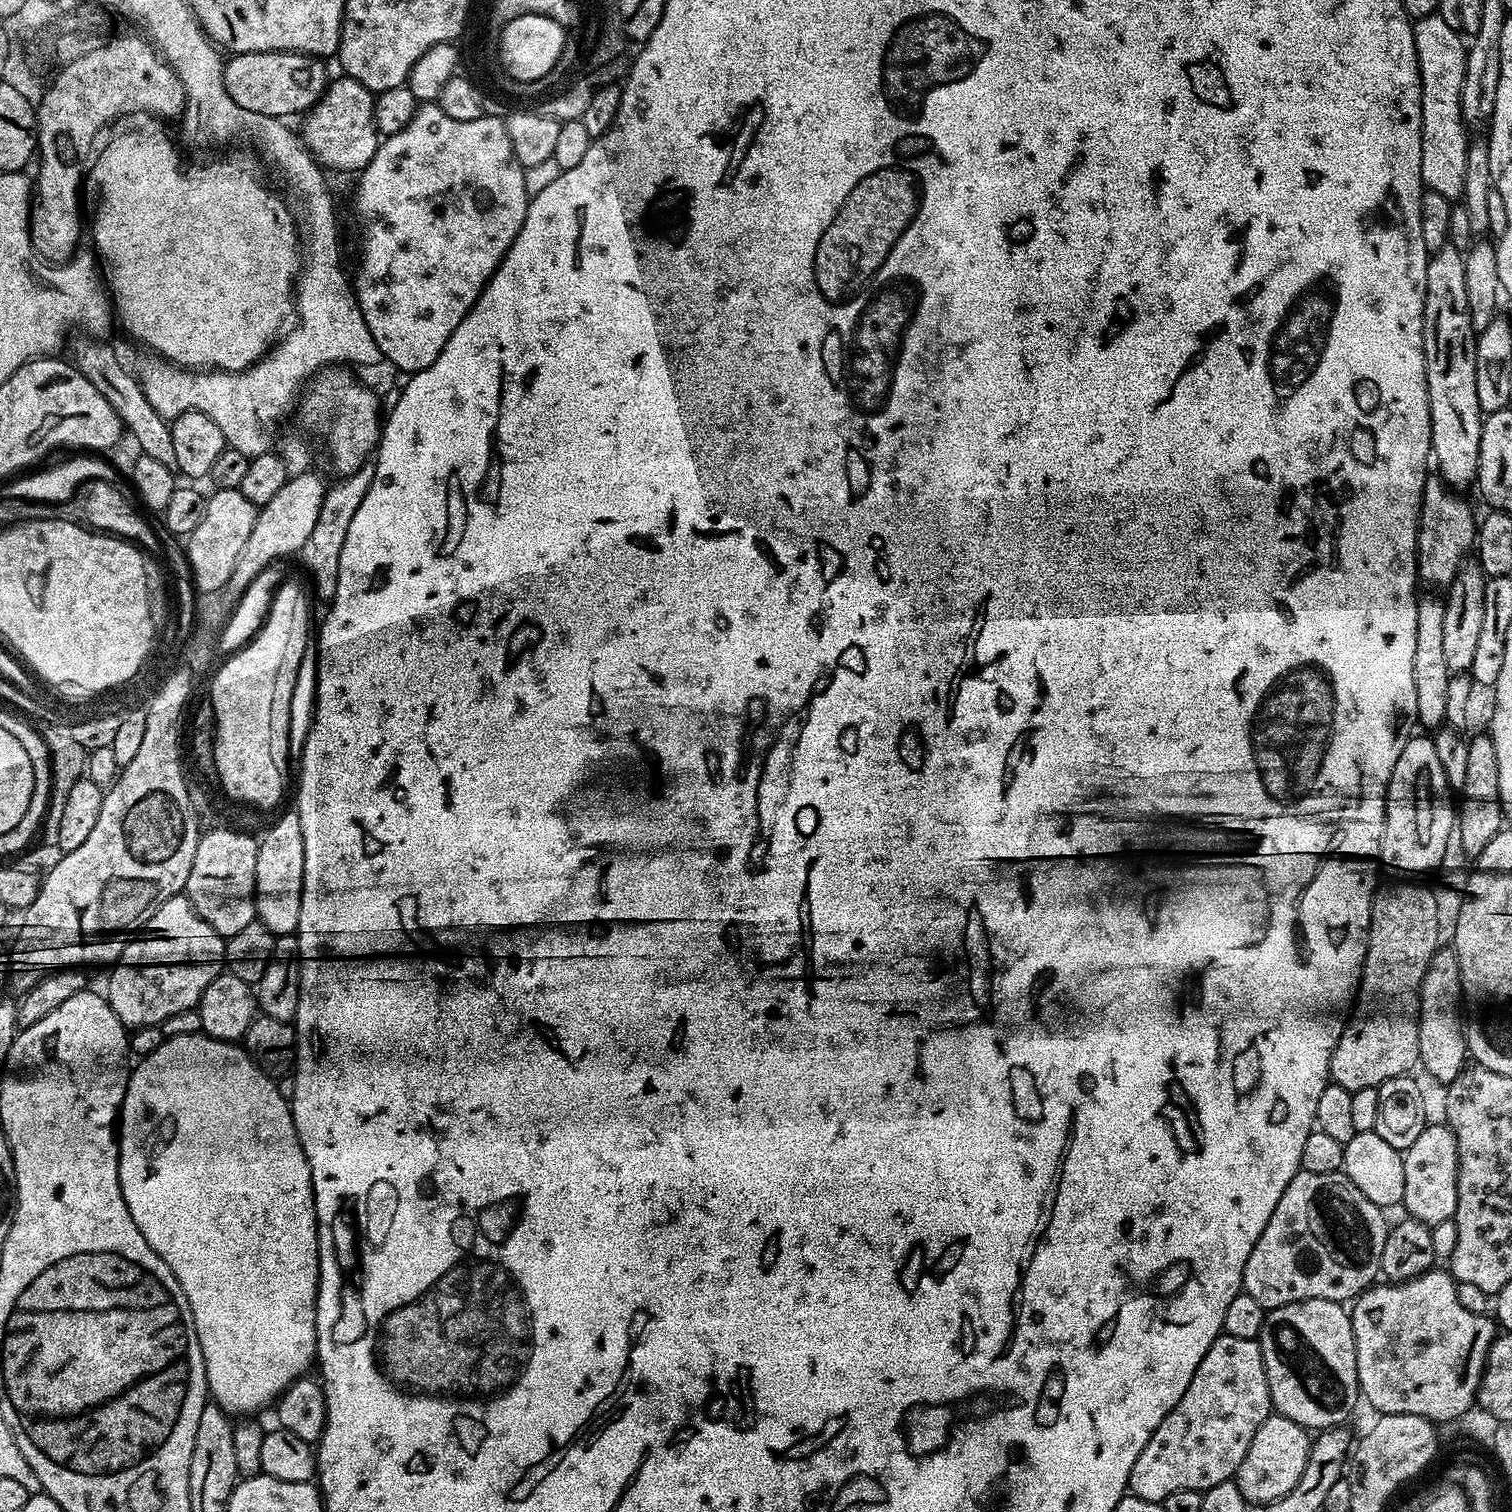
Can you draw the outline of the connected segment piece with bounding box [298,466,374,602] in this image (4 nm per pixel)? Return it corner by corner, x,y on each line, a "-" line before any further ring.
365,466
350,476
337,479
337,484
327,489
322,502
322,510
318,514
318,522
314,522
314,531
306,538
304,547
300,549
299,559
304,559
312,580
316,583
316,592
331,602
338,586
338,558
342,558
342,546
346,542
346,530
350,530
350,522
358,506
362,506
362,498
366,498
366,490
370,490
370,482
374,478
374,467

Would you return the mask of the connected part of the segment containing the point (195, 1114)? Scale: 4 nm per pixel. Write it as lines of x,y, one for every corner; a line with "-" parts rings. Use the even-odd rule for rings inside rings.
203,1034
194,1036
169,1036
164,1039
162,1046
158,1046
158,1050
154,1050
154,1054
143,1057
139,1063
140,1065
138,1065
137,1068
135,1065
135,1067
131,1069
124,1101
120,1107
120,1118
118,1121
120,1189
122,1190
122,1198
130,1210
130,1218
138,1226
142,1238
146,1238
146,1242
159,1254
162,1258
162,1262
166,1262
166,1266
170,1266
174,1278
178,1278
178,1282
186,1294
186,1302
192,1311
194,1326
196,1327
196,1333
198,1334
198,1342
202,1346
202,1358
204,1359
204,1365
206,1366
206,1378
208,1379
208,1390
211,1399
233,1417
244,1418
249,1414
256,1414
254,1412
258,1411
259,1408
266,1407
268,1403
271,1405
273,1401
283,1396
288,1390
288,1385
292,1384
295,1380
301,1379
301,1377
307,1373
304,1371
306,1371
308,1367
313,1367
316,1358
316,1288
320,1285
320,1255
318,1254
318,1242
316,1241
316,1207
314,1206
312,1175
310,1174
308,1159
302,1150
302,1142
296,1133
289,1101
284,1099
279,1093
279,1083
277,1083
269,1073
265,1072
263,1068
259,1068
243,1047
237,1046
235,1043
227,1040
215,1040
214,1037
205,1036

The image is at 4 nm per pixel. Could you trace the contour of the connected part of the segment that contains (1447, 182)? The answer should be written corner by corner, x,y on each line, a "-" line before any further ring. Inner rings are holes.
1439,14
1415,21
1412,37
1420,67
1420,137
1422,162
1420,179
1429,193
1444,196
1449,202
1463,197
1470,132
1462,118
1462,86
1468,65
1466,40
1459,31
1446,26
-
1461,36
1461,37
1460,37
-
1464,39
1464,40
1463,40

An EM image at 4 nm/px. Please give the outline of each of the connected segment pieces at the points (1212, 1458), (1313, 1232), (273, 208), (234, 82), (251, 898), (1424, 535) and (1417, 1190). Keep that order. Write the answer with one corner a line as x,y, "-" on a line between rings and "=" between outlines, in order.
1221,1334
1206,1350
1206,1358
1194,1370
1194,1378
1190,1378
1190,1386
1186,1386
1186,1394
1166,1414
1166,1418
1154,1430
1150,1442
1138,1454
1138,1462
1134,1462
1134,1470
1130,1470
1128,1492
1143,1500
1163,1502
1177,1490
1194,1490
1207,1492
1218,1486
1218,1482
1233,1479
1242,1466
1242,1458
1246,1458
1246,1450
1250,1450
1250,1442
1254,1442
1254,1434
1258,1434
1258,1426
1266,1422
1273,1411
1270,1398
1270,1386
1266,1378
1266,1366
1262,1358
1259,1339
1247,1340
=
1303,1170
1286,1186
1266,1230
1258,1238
1244,1267
1243,1291
1265,1308
1281,1308
1299,1300
1334,1300
1348,1302
1360,1295
1381,1275
1382,1246
1386,1246
1389,1221
1384,1221
1385,1209
1379,1208
1343,1171
1334,1174
1310,1174
=
132,126
130,133
130,136
124,136
124,140
116,140
116,144
104,152
104,160
100,160
100,168
96,168
95,172
100,190
100,207
96,212
96,230
91,234
90,242
104,263
102,280
110,297
115,323
119,327
121,324
125,334
133,336
138,343
153,348
157,357
181,369
243,372
258,363
265,352
273,347
285,327
284,319
287,316
289,319
294,308
294,289
302,267
302,252
300,256
300,240
296,237
298,224
293,209
291,212
287,202
260,181
259,159
256,161
248,156
236,156
233,160
208,160
205,164
192,164
184,168
179,150
172,145
171,138
162,129
156,128
151,132
148,128
=
239,52
231,55
224,65
224,86
230,98
244,110
276,119
305,113
324,95
330,82
327,64
321,57
301,52
=
221,826
205,832
196,842
194,862
190,866
190,878
186,895
192,909
213,928
219,936
238,934
256,920
256,850
257,837
235,832
=
1439,478
1425,479
1420,499
1420,527
1416,529
1416,571
1423,583
1425,580
1436,588
1443,589
1452,583
1469,559
1476,542
1478,516
1460,496
1463,495
=
1447,1123
1427,1124
1409,1148
1403,1149
1406,1186
1402,1208
1413,1220
1426,1225
1453,1219
1458,1206
1458,1142

